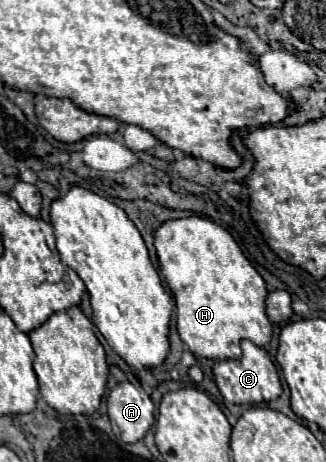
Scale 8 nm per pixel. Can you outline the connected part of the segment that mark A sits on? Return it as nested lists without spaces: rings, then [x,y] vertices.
[[[130,381],[118,383],[108,393],[108,417],[112,431],[124,443],[134,443],[146,435],[155,422],[156,407],[141,386]]]

